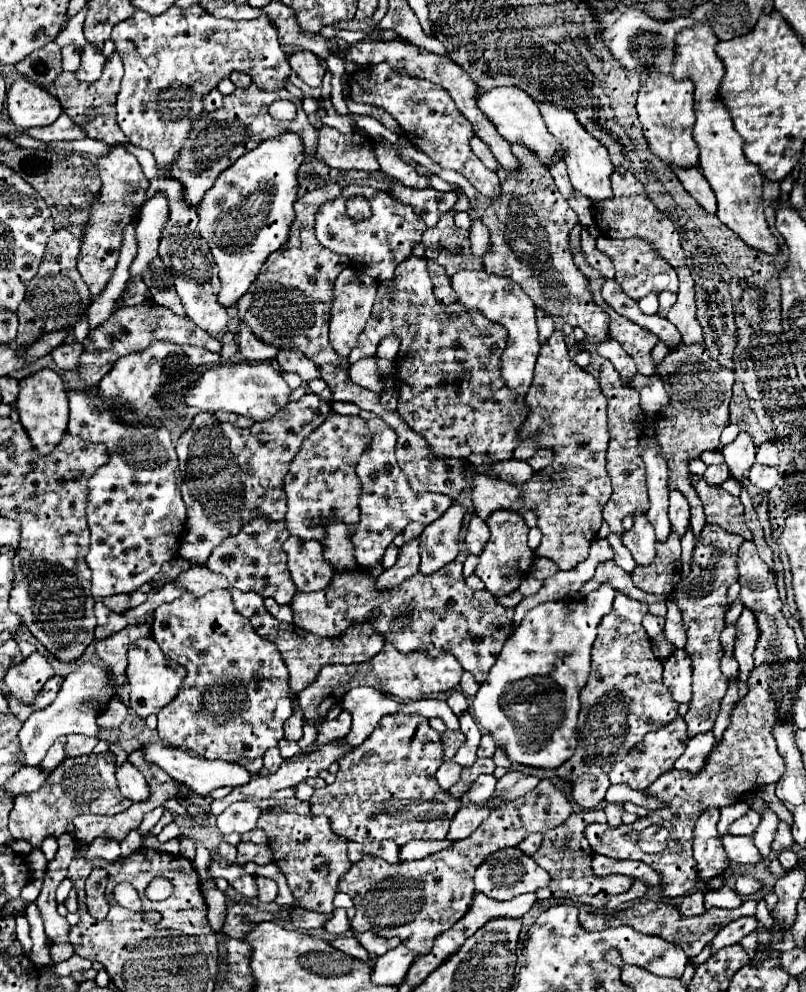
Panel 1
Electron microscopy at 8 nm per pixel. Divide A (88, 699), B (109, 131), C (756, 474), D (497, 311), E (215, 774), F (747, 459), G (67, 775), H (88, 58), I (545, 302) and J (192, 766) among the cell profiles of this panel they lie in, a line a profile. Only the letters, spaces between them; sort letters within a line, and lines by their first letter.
A
B
C
D
E J
F
G
H
I

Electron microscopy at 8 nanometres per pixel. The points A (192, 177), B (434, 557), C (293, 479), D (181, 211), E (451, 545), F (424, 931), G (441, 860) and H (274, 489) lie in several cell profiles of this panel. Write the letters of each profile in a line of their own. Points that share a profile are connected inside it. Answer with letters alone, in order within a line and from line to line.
A
B E
C
D
F G
H

